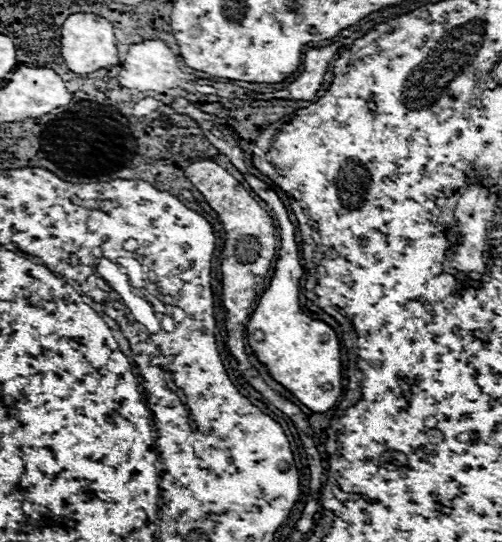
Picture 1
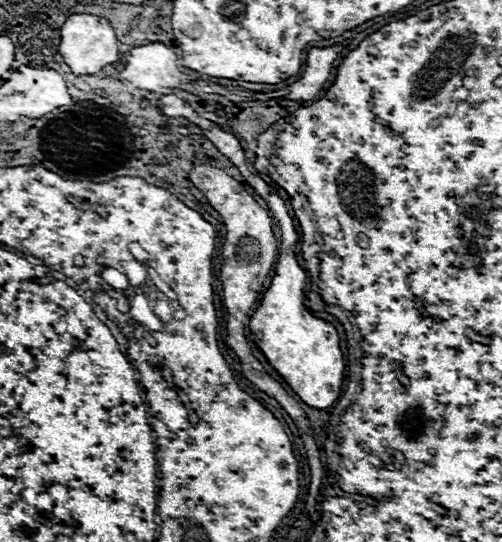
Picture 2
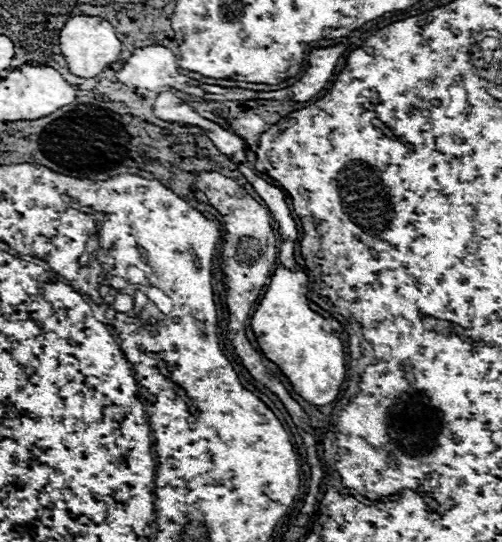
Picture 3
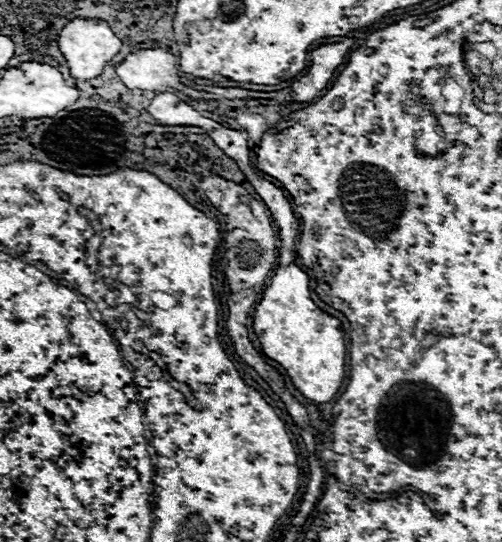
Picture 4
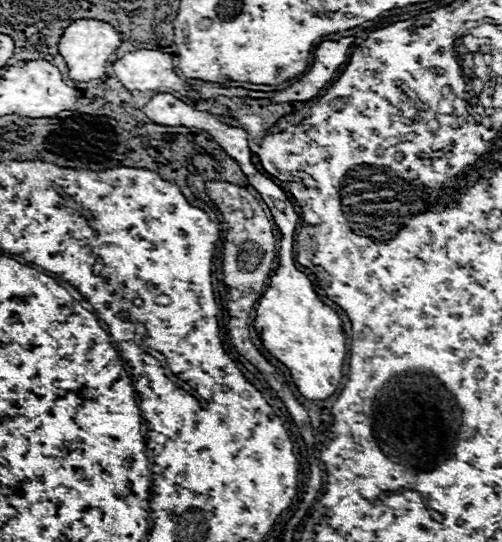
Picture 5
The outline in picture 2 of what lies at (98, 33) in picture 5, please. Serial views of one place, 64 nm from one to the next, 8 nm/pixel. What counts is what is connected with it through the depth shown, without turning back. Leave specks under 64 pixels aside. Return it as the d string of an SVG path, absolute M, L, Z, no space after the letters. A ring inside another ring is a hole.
M78 14L66 20L66 24L60 28L60 54L76 76L92 76L104 66L118 62L120 56L112 24L106 18L94 14Z

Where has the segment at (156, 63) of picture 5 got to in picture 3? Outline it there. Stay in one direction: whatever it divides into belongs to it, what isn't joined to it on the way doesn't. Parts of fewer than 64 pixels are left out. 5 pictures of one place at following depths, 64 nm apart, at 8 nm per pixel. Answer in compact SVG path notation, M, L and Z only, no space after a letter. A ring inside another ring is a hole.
M146 46L134 50L126 64L116 72L116 78L122 84L154 92L162 86L174 88L180 76L176 56L164 46Z

